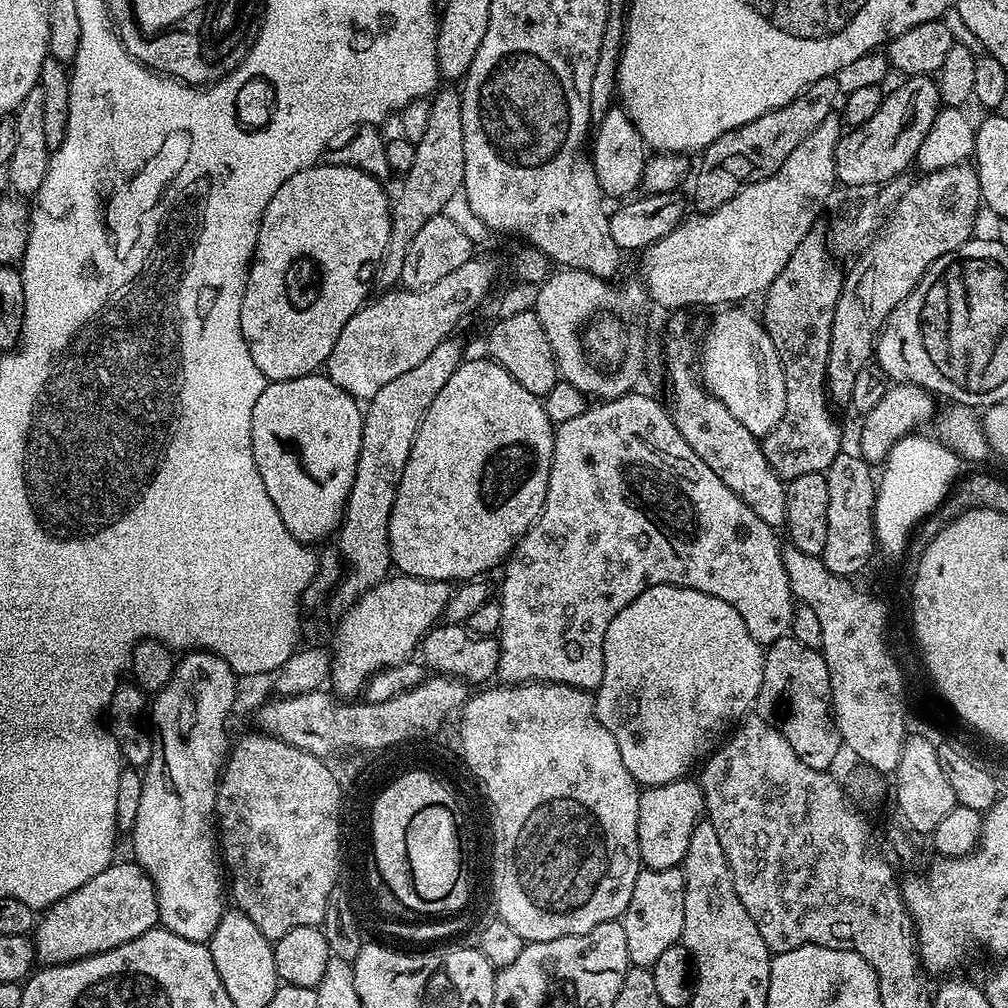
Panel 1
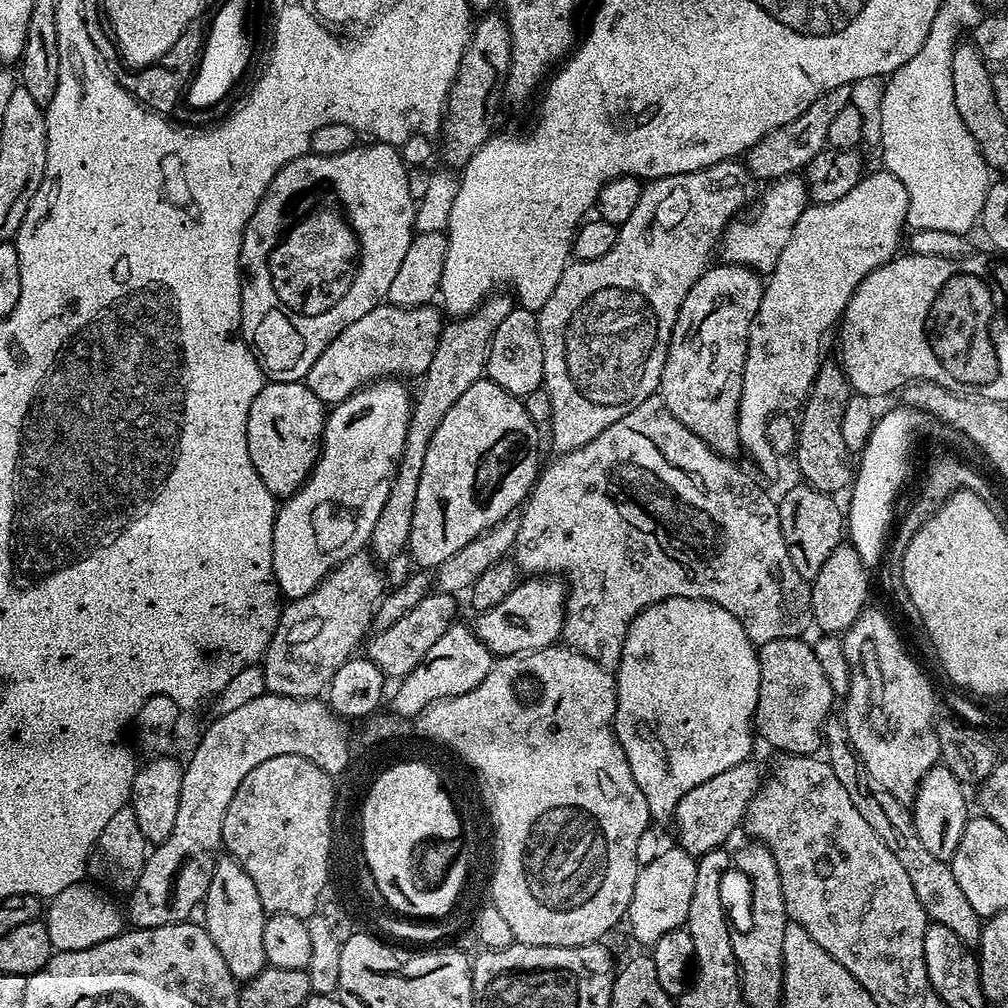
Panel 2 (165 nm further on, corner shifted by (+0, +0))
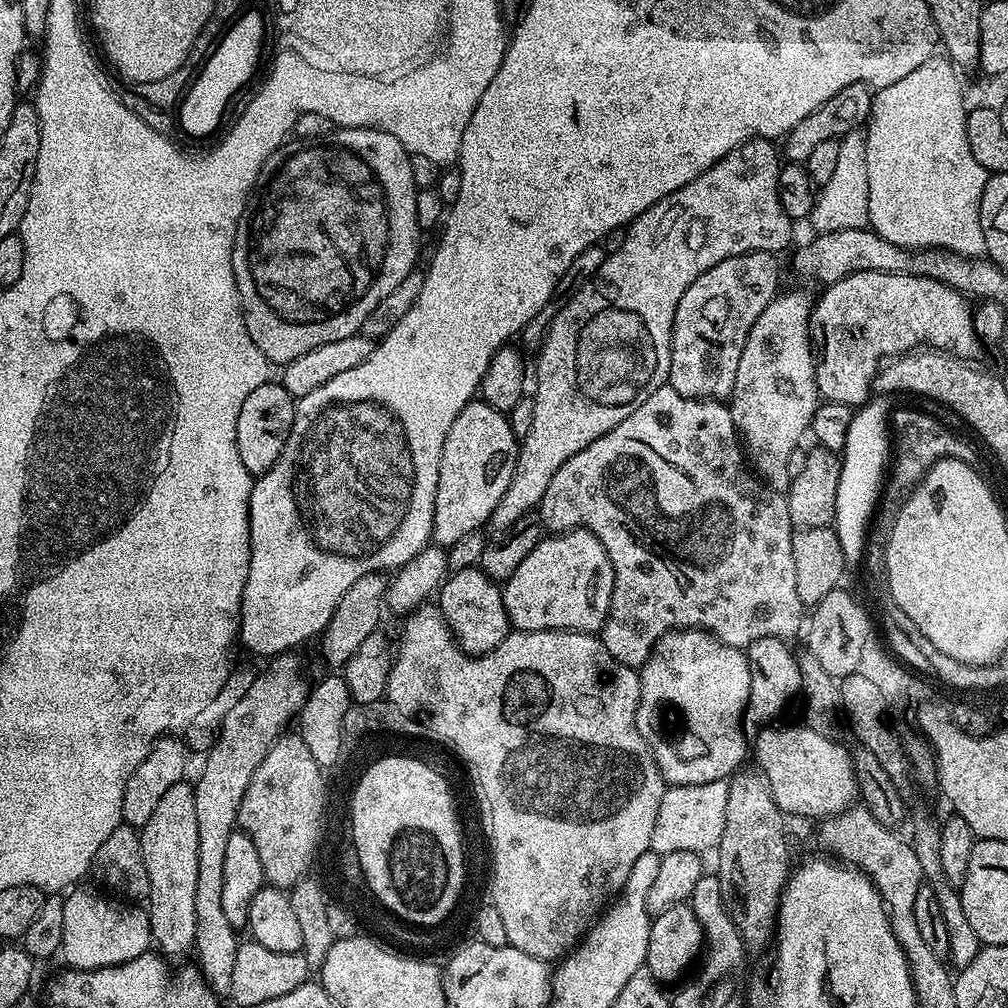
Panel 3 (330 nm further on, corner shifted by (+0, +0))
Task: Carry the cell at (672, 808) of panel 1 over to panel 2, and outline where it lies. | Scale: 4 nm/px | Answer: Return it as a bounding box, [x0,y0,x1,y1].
[674,759,762,858]

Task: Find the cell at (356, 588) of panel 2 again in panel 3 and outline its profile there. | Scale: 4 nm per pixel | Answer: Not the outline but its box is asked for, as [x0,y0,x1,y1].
[194,654,310,998]

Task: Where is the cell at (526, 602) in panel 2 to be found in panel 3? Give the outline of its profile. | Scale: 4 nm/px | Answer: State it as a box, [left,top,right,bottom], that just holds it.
[503,528,614,633]

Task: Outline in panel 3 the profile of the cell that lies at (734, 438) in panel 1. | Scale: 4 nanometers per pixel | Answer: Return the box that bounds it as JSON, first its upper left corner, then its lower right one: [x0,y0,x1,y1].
[667,252,780,401]

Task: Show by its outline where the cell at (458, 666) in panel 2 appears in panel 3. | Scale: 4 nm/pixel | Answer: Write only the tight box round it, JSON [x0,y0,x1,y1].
[438,567,510,656]

